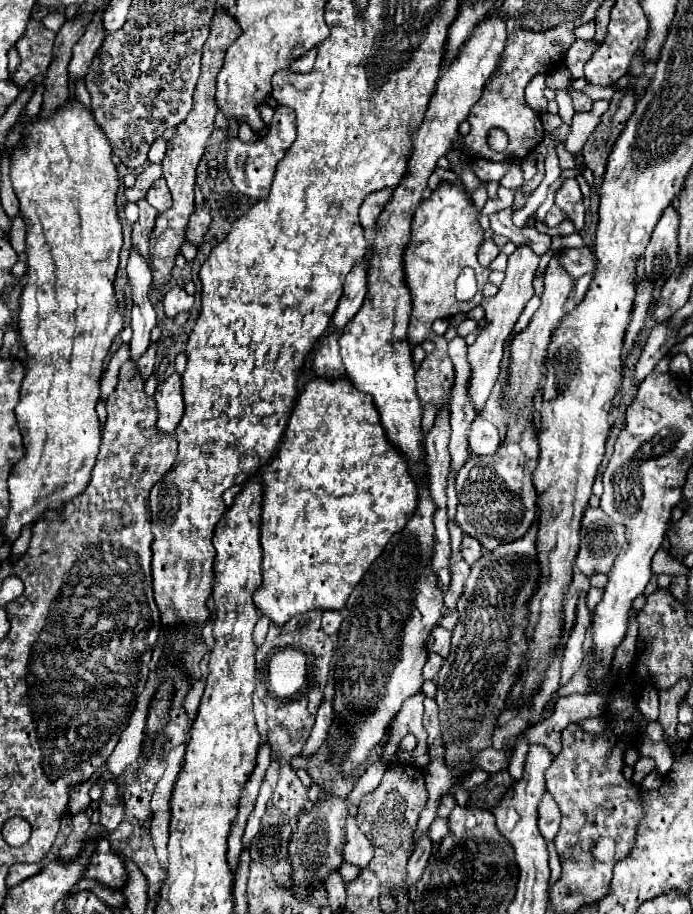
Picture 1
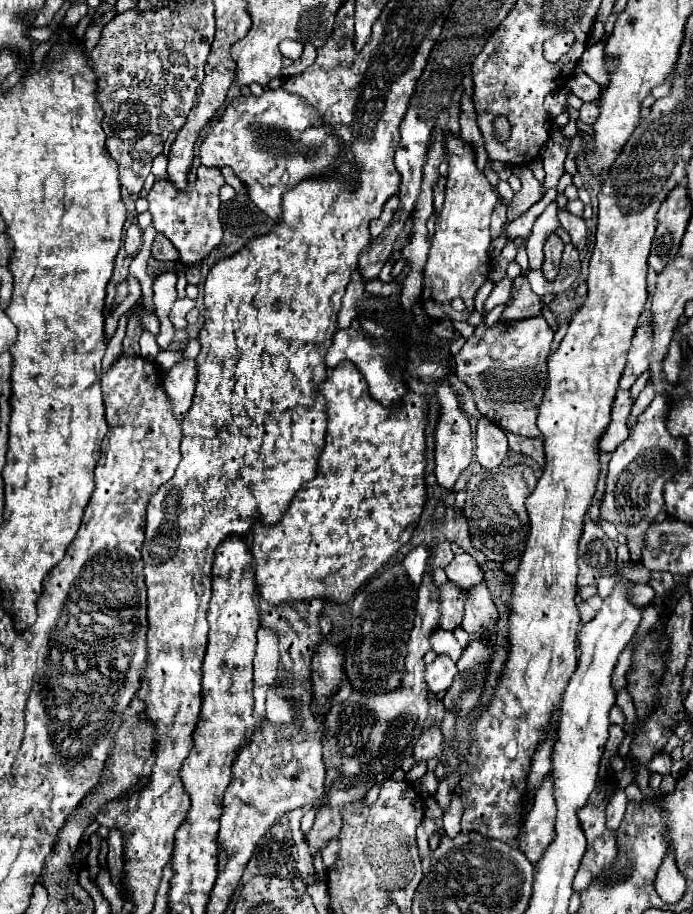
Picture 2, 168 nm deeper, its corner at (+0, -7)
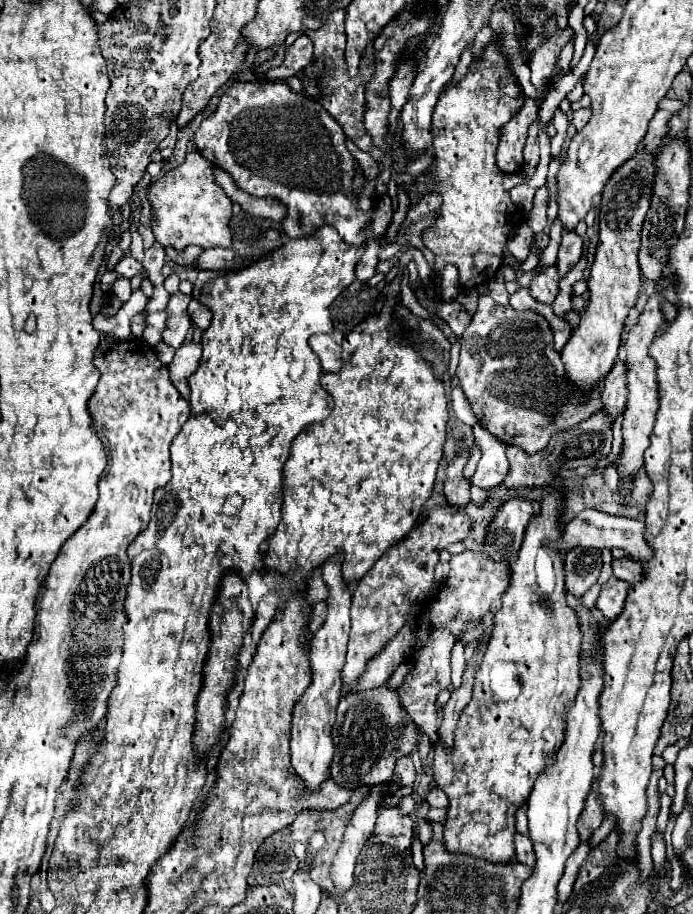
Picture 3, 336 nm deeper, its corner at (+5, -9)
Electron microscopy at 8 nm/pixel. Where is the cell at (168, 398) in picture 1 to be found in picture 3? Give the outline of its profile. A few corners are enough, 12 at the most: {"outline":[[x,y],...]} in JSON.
{"outline":[[182,345],[168,365],[170,381],[182,399],[198,369],[202,347]]}

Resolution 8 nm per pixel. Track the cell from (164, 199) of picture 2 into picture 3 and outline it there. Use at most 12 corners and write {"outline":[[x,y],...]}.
{"outline":[[198,151],[148,189],[160,245],[232,245],[232,201]]}

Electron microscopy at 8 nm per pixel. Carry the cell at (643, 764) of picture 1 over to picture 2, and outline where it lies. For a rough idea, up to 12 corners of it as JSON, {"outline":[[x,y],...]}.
{"outline":[[615,791],[605,815],[607,827],[617,829],[627,807],[623,791]]}

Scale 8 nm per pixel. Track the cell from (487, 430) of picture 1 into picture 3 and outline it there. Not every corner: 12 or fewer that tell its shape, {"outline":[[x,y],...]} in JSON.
{"outline":[[478,423],[472,485],[492,489],[508,473],[506,445]]}

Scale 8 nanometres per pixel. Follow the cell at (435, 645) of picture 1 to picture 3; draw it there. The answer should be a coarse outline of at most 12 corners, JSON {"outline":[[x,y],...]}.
{"outline":[[464,645],[452,649],[452,685],[462,685]]}

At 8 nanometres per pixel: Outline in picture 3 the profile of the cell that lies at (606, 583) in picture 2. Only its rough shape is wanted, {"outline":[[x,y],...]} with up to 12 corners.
{"outline":[[612,575],[602,585],[596,609],[608,621],[622,613],[628,583]]}

